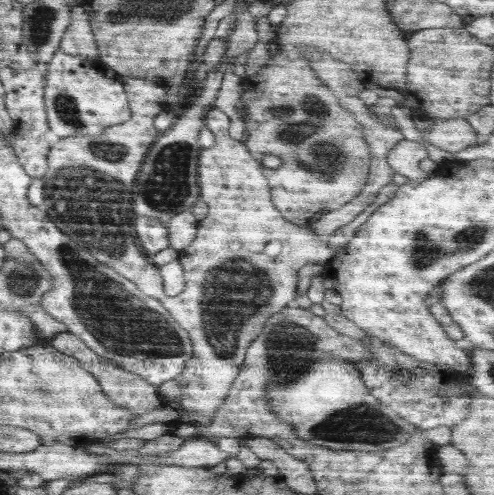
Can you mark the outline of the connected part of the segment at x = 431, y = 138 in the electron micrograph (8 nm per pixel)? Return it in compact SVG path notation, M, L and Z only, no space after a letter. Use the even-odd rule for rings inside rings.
M464 117L446 119L440 124L435 123L426 130L418 131L426 142L454 154L468 146L478 145L478 135Z

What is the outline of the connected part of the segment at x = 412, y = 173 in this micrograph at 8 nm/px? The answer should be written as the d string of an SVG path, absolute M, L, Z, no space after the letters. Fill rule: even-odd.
M403 138L388 152L386 161L396 173L406 176L410 181L422 182L432 174L421 168L421 162L426 158L429 156L424 145Z

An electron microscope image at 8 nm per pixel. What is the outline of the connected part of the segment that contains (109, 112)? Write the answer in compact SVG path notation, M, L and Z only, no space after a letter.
M58 48L44 70L44 80L48 125L58 138L100 136L109 126L125 123L132 116L122 78L100 60L66 54Z

